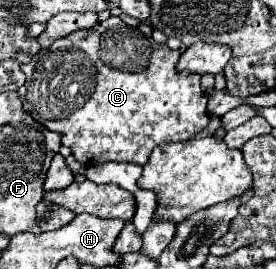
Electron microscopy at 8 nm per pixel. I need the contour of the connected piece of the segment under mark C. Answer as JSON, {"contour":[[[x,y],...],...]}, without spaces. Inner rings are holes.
{"contour":[[[108,17],[106,21],[100,21],[96,27],[88,29],[88,31],[76,31],[60,41],[54,41],[50,47],[42,49],[40,55],[34,55],[30,63],[26,63],[22,67],[24,75],[26,75],[26,85],[18,89],[20,101],[24,103],[24,111],[30,113],[40,125],[44,125],[50,131],[58,131],[64,135],[64,145],[72,149],[72,155],[88,165],[96,165],[96,163],[106,163],[106,161],[130,161],[130,163],[138,163],[144,165],[150,157],[150,153],[162,145],[162,143],[172,143],[172,141],[186,141],[192,135],[200,133],[202,129],[208,127],[210,123],[210,115],[206,111],[206,101],[208,97],[204,95],[204,91],[200,89],[200,75],[192,73],[192,71],[176,71],[176,63],[178,63],[180,51],[170,49],[168,45],[160,45],[150,37],[144,37],[138,29],[128,27],[126,23],[122,23],[120,17]]]}

